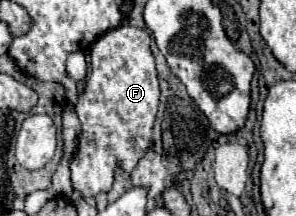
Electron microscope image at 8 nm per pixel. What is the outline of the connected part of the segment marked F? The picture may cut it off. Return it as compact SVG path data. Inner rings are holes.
M120 24L118 28L102 34L90 50L90 72L76 104L76 114L82 122L82 134L78 152L70 166L74 190L78 190L82 196L96 196L98 192L106 192L112 186L116 164L122 164L126 172L130 172L138 164L138 160L152 146L152 126L158 112L158 98L160 88L154 56L150 52L150 32L146 28Z

